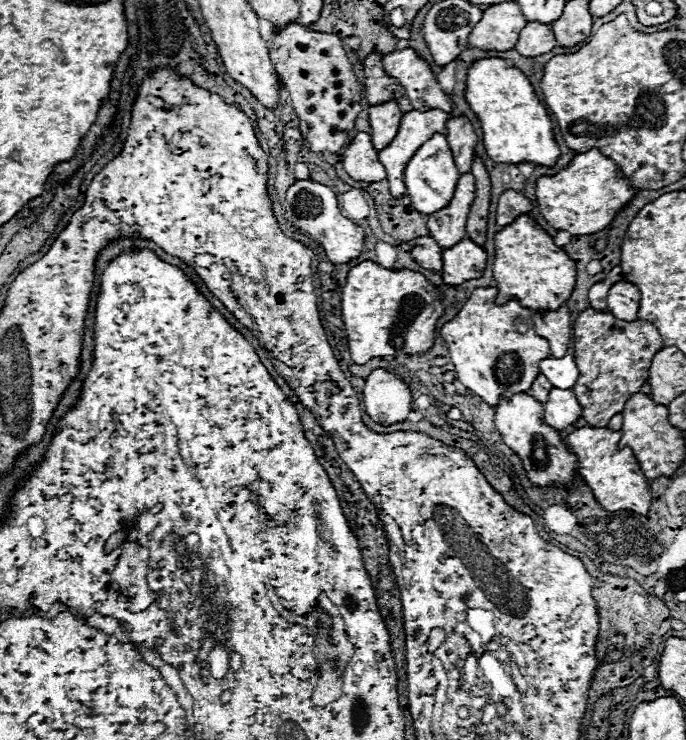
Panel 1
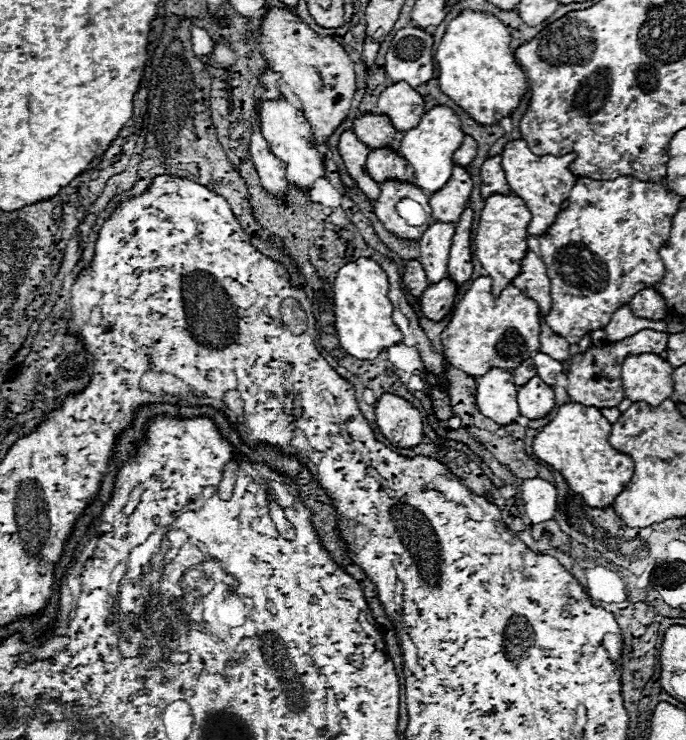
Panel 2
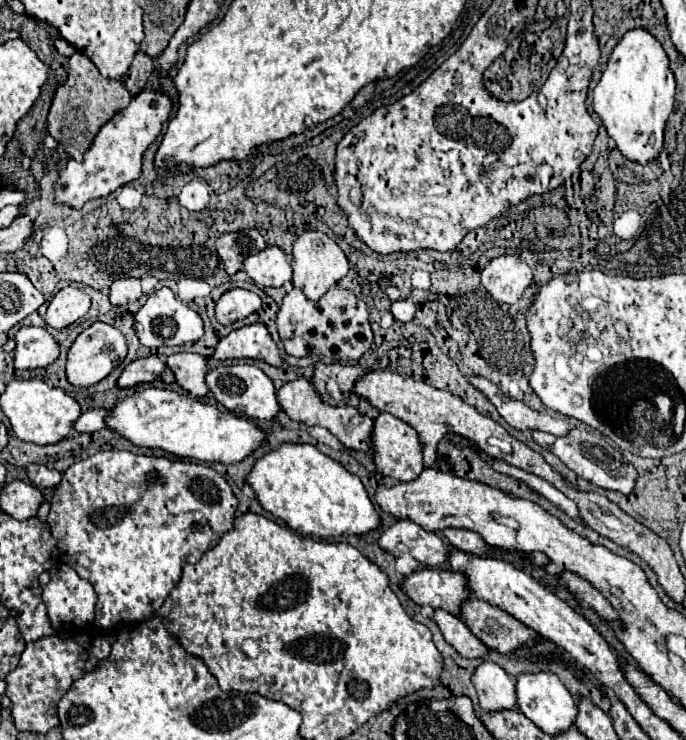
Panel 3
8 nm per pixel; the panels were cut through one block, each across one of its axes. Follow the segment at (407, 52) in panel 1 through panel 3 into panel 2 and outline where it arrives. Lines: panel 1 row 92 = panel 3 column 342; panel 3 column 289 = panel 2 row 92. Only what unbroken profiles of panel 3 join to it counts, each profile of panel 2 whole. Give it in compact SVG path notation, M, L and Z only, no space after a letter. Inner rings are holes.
M398 82L384 88L376 112L388 116L398 132L408 132L420 122L426 108L422 96L414 88L410 88L406 82Z

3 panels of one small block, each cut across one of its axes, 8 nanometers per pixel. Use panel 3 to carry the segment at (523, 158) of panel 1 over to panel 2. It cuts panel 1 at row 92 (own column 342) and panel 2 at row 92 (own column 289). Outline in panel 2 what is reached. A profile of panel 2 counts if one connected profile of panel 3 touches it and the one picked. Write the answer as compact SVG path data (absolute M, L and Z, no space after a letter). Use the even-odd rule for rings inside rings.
M462 10L448 24L434 60L438 64L440 90L480 124L492 126L498 124L502 114L510 116L528 90L526 76L512 56L508 30L496 16L486 12Z

